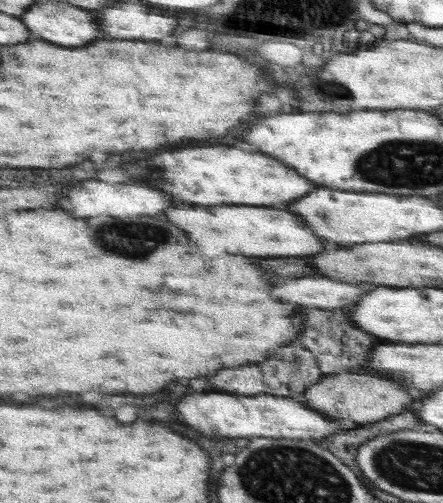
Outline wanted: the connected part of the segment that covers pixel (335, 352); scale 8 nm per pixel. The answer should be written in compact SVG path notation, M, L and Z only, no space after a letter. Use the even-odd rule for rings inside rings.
M306 309L306 335L302 335L300 344L314 354L318 360L318 368L325 375L343 372L362 372L363 366L368 363L370 353L382 345L388 343L384 339L378 339L376 335L370 335L358 326L352 324L348 318L348 310L340 309Z

